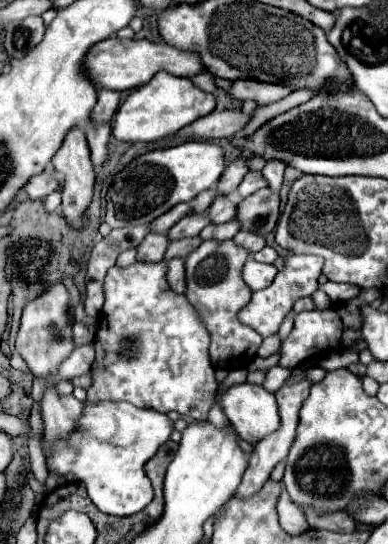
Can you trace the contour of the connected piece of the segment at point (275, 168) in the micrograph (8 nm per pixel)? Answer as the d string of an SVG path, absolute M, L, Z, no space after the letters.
M272 160L272 162L268 162L266 168L262 170L262 176L266 176L266 182L268 182L268 188L270 188L270 190L280 192L280 188L282 188L282 174L284 174L284 168L286 168L284 162Z

